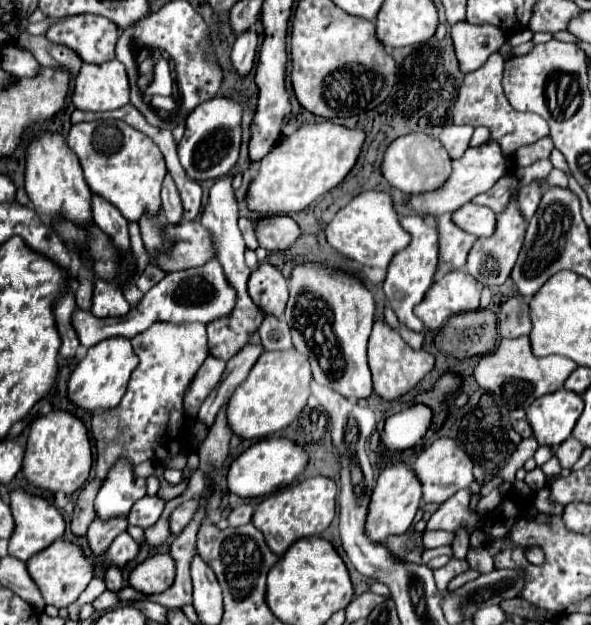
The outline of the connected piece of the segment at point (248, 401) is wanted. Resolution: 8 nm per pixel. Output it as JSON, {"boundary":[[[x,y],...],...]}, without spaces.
{"boundary":[[[292,349],[264,351],[248,373],[244,385],[238,385],[228,401],[228,421],[234,433],[242,439],[260,439],[288,427],[306,407],[310,397],[312,371],[308,359]]]}

